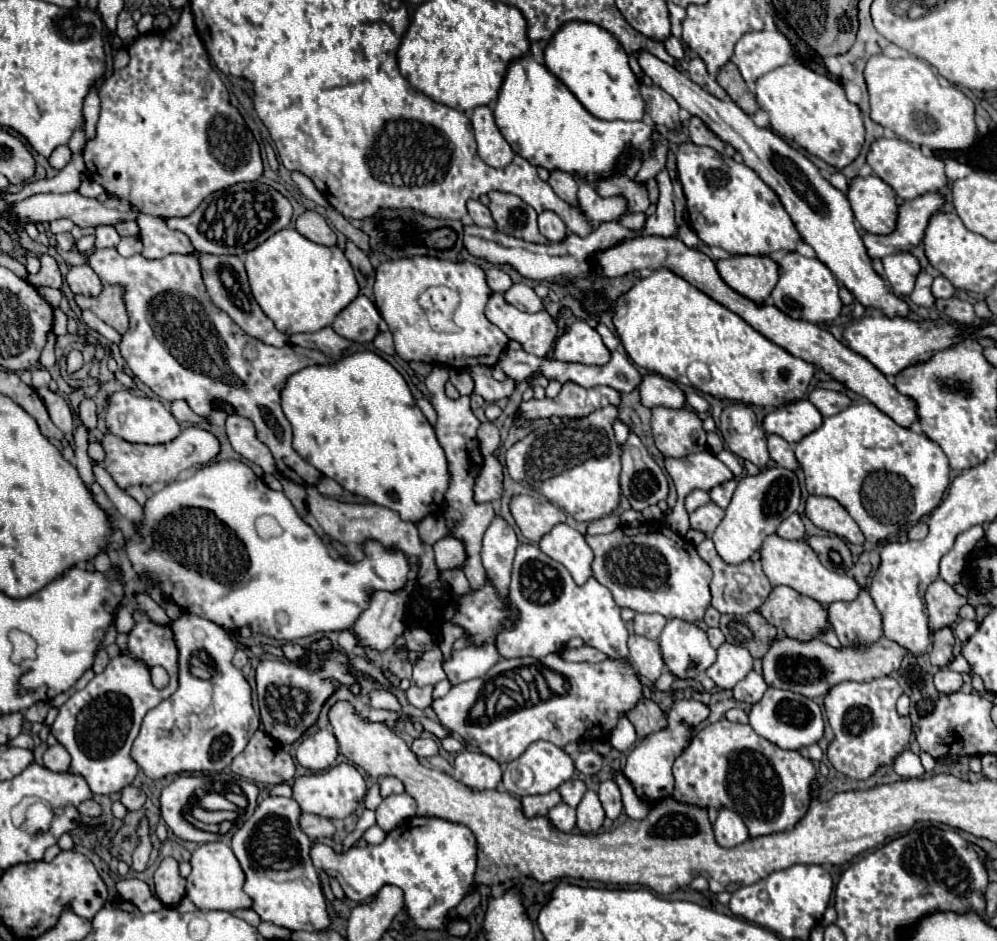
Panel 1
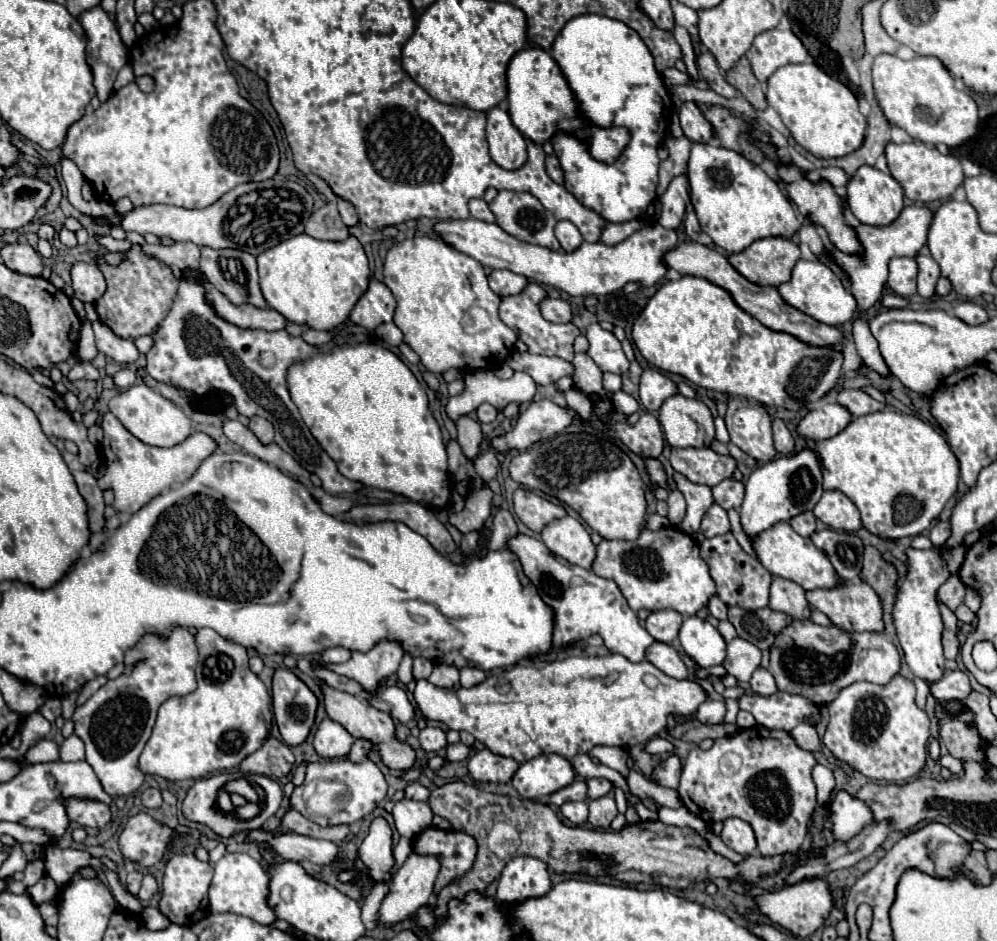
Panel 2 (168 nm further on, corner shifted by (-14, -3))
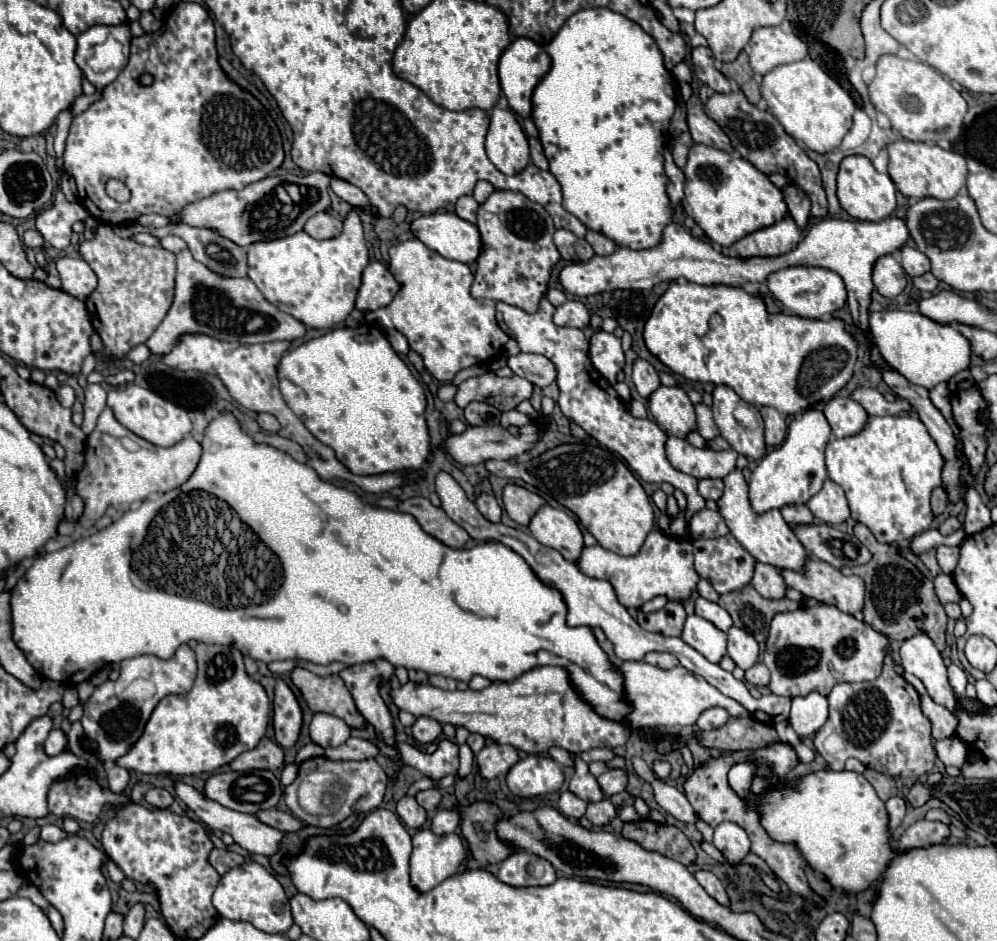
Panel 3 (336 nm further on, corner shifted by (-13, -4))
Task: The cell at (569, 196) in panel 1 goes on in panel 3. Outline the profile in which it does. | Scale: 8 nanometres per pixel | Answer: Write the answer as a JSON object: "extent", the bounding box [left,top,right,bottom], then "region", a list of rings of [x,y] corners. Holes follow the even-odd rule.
{"extent":[530,139,548,169],"region":[[[530,139],[530,155],[532,155],[532,161],[536,167],[540,169],[548,169],[548,161],[546,161],[546,155],[544,155],[544,149],[540,145],[538,139]]]}

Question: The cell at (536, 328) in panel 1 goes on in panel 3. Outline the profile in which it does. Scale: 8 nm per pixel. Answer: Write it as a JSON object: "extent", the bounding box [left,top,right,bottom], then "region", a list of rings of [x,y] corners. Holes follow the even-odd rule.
{"extent":[496,297,706,539],"region":[[[542,297],[542,303],[536,313],[526,313],[524,309],[518,309],[514,305],[498,303],[496,313],[500,317],[502,329],[518,341],[520,349],[524,353],[542,353],[550,361],[556,363],[558,369],[558,405],[566,417],[570,417],[574,423],[578,423],[590,437],[594,437],[598,443],[608,447],[610,451],[620,453],[632,471],[640,475],[646,483],[662,483],[668,481],[676,489],[680,489],[686,499],[686,539],[690,539],[690,517],[706,507],[706,501],[698,493],[698,481],[682,471],[676,471],[668,459],[666,459],[666,433],[658,427],[654,419],[636,419],[630,415],[630,411],[620,401],[614,387],[594,369],[590,357],[588,357],[588,341],[580,329],[570,327],[558,327],[552,323],[554,307],[548,301],[548,297]]]}

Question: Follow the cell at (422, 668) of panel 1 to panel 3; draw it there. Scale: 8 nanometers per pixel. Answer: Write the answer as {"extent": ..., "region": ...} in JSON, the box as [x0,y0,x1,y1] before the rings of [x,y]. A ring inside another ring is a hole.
{"extent":[428,675,456,691],"region":[[[430,675],[430,677],[428,677],[428,681],[430,681],[430,685],[440,687],[440,689],[450,689],[450,691],[454,691],[454,689],[456,689],[456,681],[454,681],[454,679],[450,679],[450,677]]]}

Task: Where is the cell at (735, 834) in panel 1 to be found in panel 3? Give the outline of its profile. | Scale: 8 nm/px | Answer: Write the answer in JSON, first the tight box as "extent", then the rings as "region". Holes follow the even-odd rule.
{"extent":[712,821,750,863],"region":[[[724,821],[714,829],[712,843],[724,853],[724,857],[730,863],[738,863],[742,857],[750,853],[750,839],[746,837],[746,831],[730,821]]]}

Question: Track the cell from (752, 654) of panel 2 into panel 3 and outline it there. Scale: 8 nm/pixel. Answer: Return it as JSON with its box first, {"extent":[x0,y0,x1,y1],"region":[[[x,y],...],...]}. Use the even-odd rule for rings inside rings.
{"extent":[728,627,758,669],"region":[[[732,627],[728,631],[728,655],[740,669],[750,669],[758,661],[758,643],[746,631]]]}

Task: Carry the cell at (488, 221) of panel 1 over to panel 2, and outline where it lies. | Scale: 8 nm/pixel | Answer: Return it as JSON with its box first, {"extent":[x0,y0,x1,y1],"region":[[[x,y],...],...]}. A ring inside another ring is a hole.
{"extent":[469,200,495,222],"region":[[[471,200],[471,202],[469,202],[469,212],[471,212],[473,218],[483,220],[483,222],[493,222],[493,220],[495,220],[495,216],[493,216],[493,212],[489,210],[489,206],[487,206],[485,200]]]}

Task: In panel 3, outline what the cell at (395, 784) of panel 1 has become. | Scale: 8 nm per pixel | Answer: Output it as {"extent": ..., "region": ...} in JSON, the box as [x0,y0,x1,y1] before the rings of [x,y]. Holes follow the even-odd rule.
{"extent":[416,789,440,811],"region":[[[438,789],[418,791],[418,793],[416,793],[416,801],[418,801],[426,811],[432,811],[432,809],[436,809],[438,803],[440,803],[440,793],[438,793]]]}

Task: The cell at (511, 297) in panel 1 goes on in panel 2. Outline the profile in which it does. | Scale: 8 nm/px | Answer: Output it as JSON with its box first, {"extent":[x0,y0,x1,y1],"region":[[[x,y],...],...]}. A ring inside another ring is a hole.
{"extent":[541,298,573,322],"region":[[[553,298],[543,300],[541,312],[543,312],[543,318],[549,322],[571,322],[571,318],[573,318],[569,302],[565,302],[561,298],[559,300],[553,300]]]}

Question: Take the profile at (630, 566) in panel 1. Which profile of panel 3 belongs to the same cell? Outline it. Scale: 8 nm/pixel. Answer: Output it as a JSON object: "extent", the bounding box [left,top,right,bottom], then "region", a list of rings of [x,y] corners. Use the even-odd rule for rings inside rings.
{"extent":[578,529,700,609],"region":[[[654,529],[648,533],[644,545],[640,551],[632,557],[618,555],[614,551],[608,551],[600,545],[584,547],[578,563],[580,571],[588,577],[606,579],[612,583],[618,601],[628,609],[640,609],[646,601],[664,595],[668,601],[686,601],[690,599],[692,591],[696,591],[696,585],[700,581],[696,569],[694,569],[694,557],[692,557],[692,543],[686,539],[674,539],[666,533]]]}

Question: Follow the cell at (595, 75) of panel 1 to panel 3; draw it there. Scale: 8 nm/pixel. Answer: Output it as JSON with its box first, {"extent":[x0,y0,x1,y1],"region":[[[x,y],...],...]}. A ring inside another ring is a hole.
{"extent":[532,9,676,249],"region":[[[580,9],[548,43],[546,53],[552,59],[552,69],[534,89],[532,119],[538,127],[550,173],[562,187],[564,209],[576,215],[588,229],[614,239],[620,247],[648,249],[658,245],[664,225],[672,221],[662,151],[668,123],[676,109],[674,79],[662,63],[658,45],[640,25],[620,13]]]}

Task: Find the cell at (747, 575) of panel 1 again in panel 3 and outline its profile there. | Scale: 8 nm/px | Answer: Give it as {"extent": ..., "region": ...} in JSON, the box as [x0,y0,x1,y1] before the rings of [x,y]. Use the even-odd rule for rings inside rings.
{"extent":[692,535,754,595],"region":[[[732,535],[726,537],[718,537],[718,539],[696,539],[692,541],[694,545],[694,567],[698,571],[698,575],[706,581],[710,581],[710,585],[722,595],[722,593],[732,593],[738,589],[744,589],[746,585],[750,585],[752,577],[754,577],[754,557],[750,557],[750,553],[746,553],[738,541],[734,541]]]}

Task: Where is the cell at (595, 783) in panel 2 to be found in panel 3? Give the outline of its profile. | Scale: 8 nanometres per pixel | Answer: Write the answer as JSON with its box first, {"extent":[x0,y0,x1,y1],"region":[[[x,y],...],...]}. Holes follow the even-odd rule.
{"extent":[598,769,626,797],"region":[[[610,769],[610,771],[606,771],[598,777],[598,785],[600,785],[600,789],[604,791],[606,797],[620,793],[620,791],[626,789],[626,771]]]}

